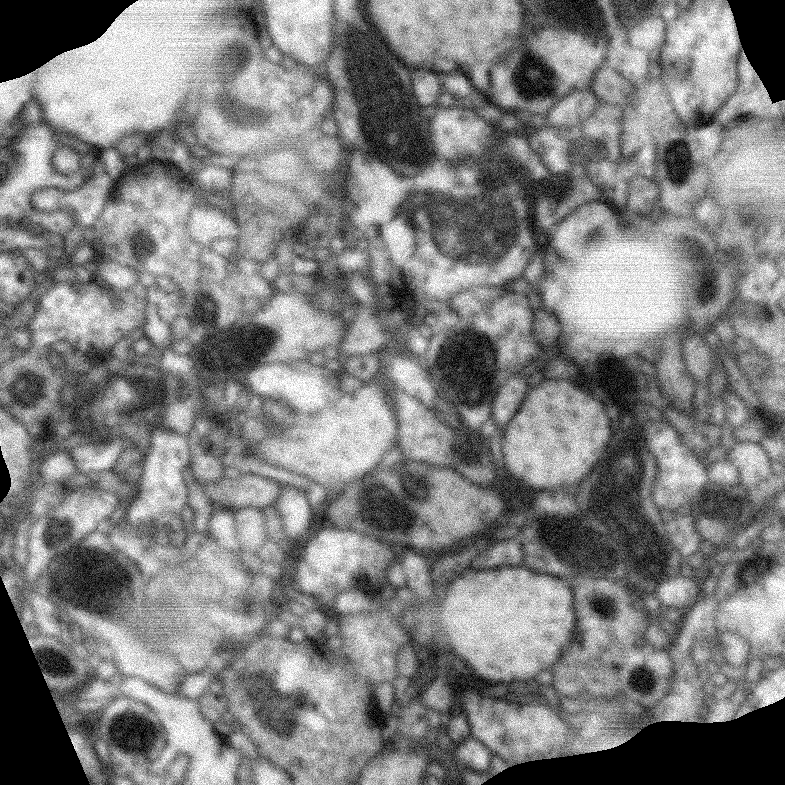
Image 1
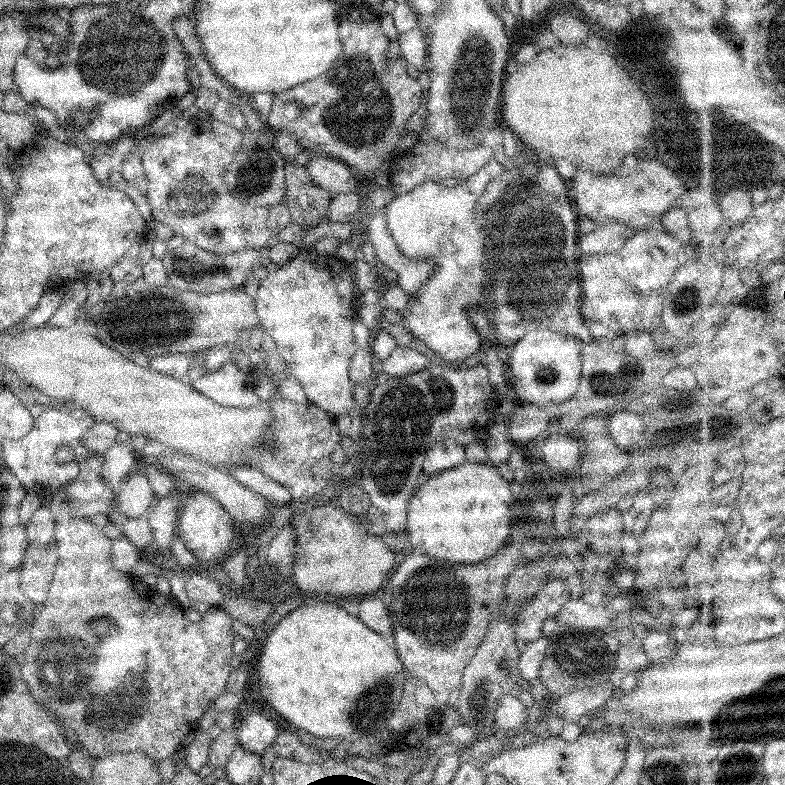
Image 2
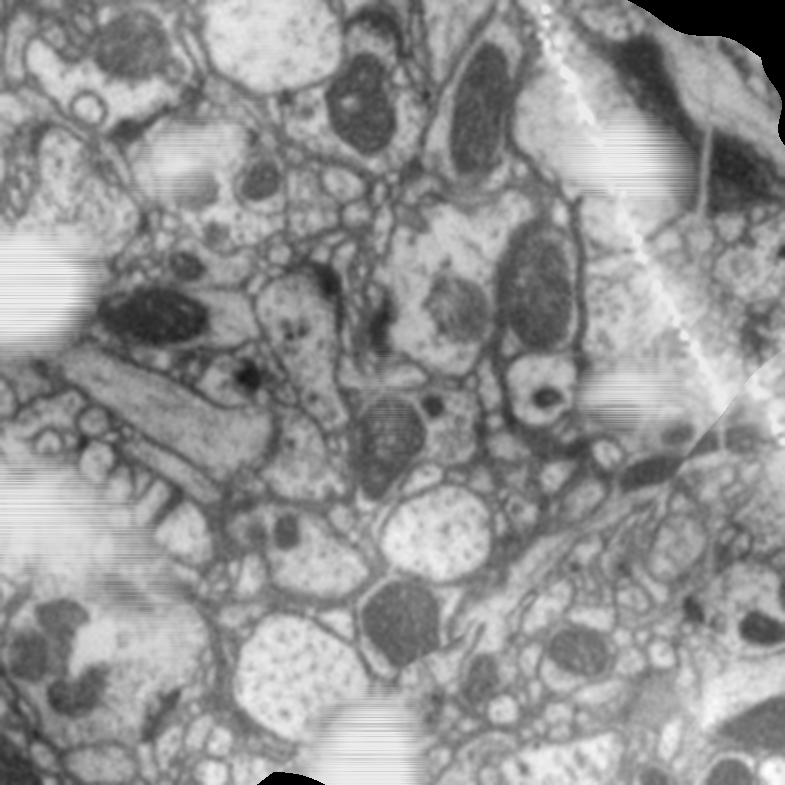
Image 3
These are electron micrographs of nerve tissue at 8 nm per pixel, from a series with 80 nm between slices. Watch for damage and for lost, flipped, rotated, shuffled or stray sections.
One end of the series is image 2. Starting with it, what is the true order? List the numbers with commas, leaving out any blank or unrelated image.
2, 3, 1

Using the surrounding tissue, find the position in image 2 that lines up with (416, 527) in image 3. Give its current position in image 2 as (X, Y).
(436, 512)

